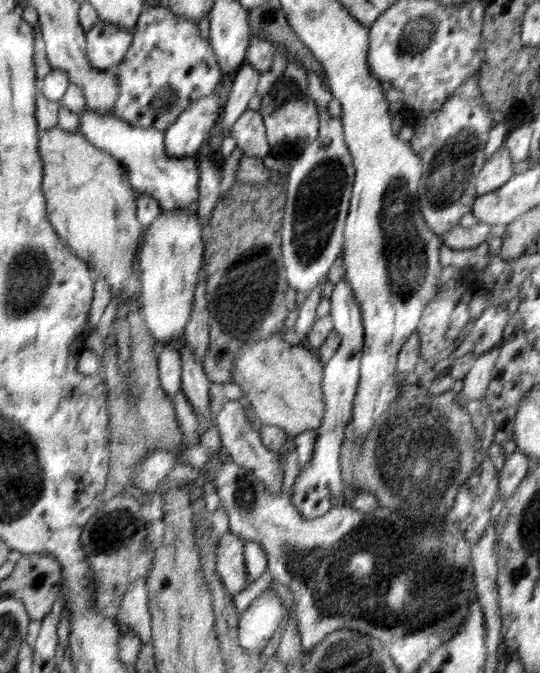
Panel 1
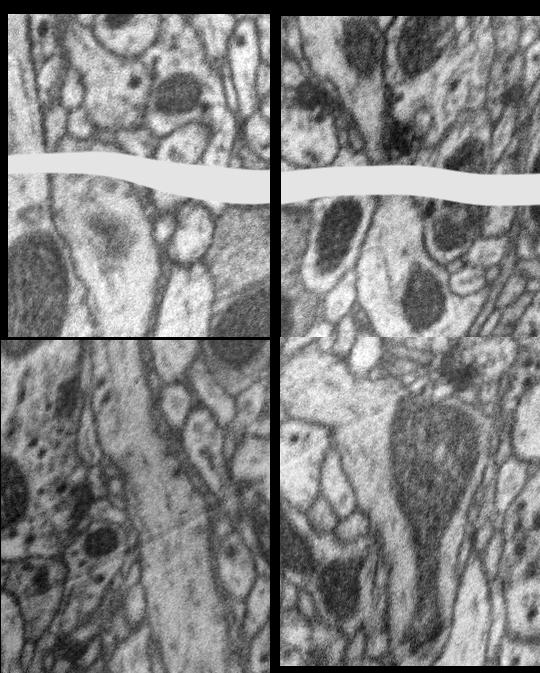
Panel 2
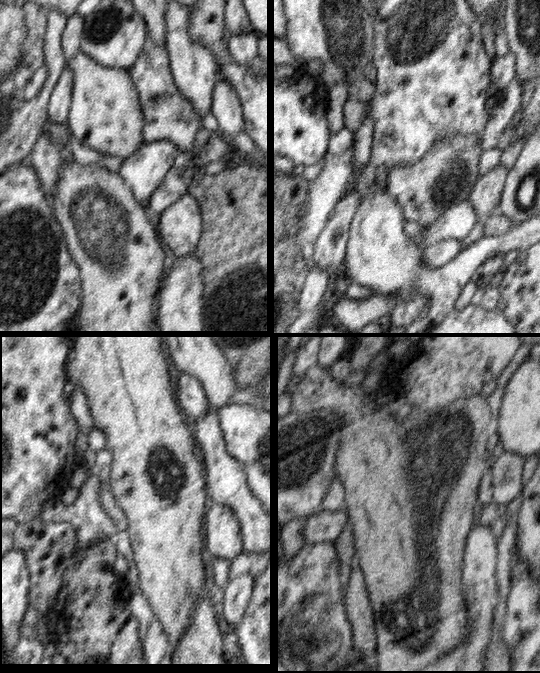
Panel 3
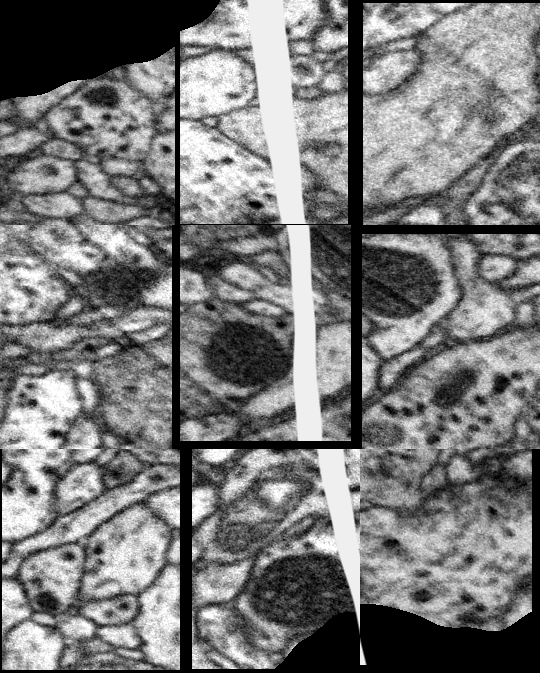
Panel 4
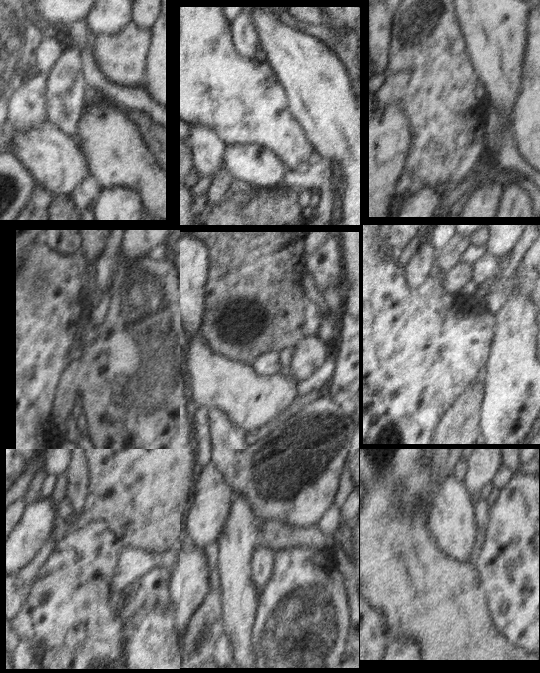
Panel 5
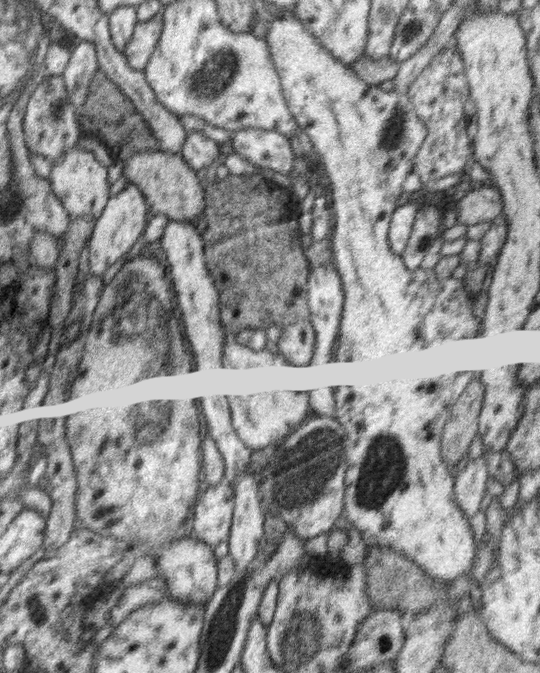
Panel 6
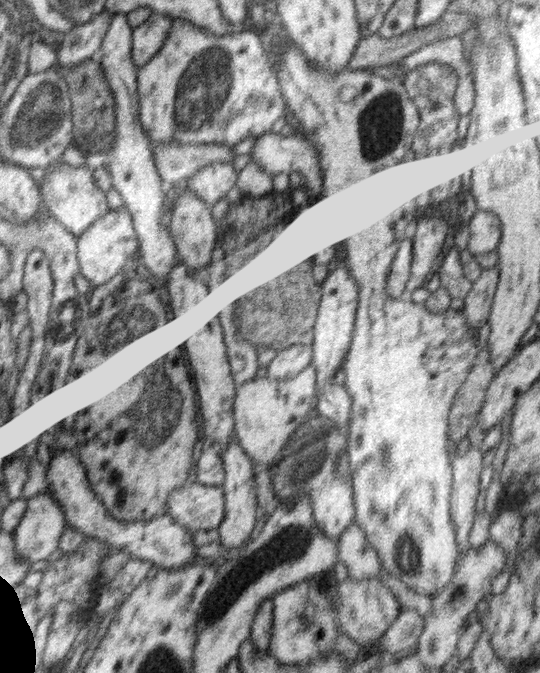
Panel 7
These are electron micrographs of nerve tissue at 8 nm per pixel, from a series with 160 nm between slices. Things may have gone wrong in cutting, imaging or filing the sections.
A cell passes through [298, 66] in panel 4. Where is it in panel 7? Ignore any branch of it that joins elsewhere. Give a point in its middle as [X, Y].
[466, 470]

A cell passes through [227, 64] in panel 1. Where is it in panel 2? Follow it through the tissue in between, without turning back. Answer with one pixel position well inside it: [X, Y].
[245, 53]

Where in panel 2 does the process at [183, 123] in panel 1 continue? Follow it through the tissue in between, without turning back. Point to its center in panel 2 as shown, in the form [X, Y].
[178, 152]

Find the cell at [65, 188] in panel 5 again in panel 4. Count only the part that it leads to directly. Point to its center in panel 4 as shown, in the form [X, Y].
[161, 620]

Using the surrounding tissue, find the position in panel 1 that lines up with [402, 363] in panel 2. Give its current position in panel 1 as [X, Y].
[386, 364]

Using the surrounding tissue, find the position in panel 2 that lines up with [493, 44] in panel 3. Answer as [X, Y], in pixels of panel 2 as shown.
[497, 40]

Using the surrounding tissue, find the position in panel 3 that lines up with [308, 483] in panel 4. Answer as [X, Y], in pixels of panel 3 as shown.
[111, 299]

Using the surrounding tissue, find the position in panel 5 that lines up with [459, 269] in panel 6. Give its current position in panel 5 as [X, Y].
[459, 282]

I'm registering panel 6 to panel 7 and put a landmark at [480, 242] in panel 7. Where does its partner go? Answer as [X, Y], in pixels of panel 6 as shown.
[477, 216]

